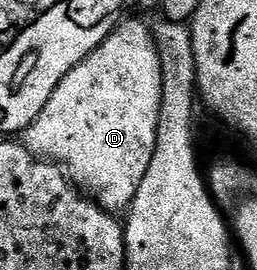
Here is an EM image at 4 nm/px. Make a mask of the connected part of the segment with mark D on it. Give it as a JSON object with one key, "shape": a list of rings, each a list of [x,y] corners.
{"shape":[[[134,18],[128,19],[127,22],[119,21],[114,29],[110,31],[110,35],[90,55],[84,60],[80,60],[80,64],[76,64],[76,68],[72,68],[72,72],[68,72],[68,76],[64,76],[64,80],[60,80],[60,84],[56,88],[56,92],[52,92],[48,104],[44,104],[44,112],[40,112],[40,116],[36,116],[33,124],[24,131],[24,145],[26,150],[30,154],[33,154],[34,157],[49,160],[55,164],[61,164],[64,167],[65,173],[83,191],[86,191],[95,199],[119,198],[122,204],[126,204],[136,196],[136,192],[148,172],[148,164],[152,160],[154,149],[158,143],[158,121],[160,120],[161,107],[162,61],[158,55],[158,45],[154,43],[154,35],[151,27],[149,25],[146,27],[144,23],[137,22]]]}

